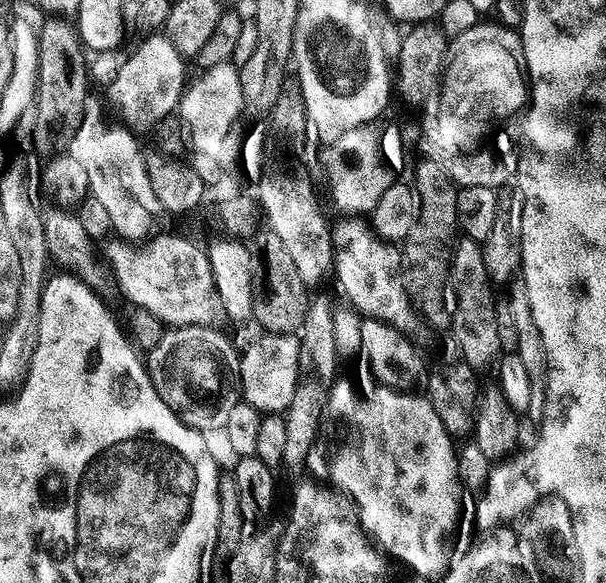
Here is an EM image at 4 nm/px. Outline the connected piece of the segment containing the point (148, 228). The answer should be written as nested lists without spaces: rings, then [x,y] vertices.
[[[83,120],[73,131],[71,138],[74,139],[68,146],[68,152],[84,164],[88,172],[90,194],[94,200],[100,201],[111,217],[113,233],[119,239],[142,244],[145,238],[157,232],[158,221],[164,218],[164,211],[146,171],[143,151],[138,151],[138,142],[134,139],[137,137],[129,129],[114,126],[100,131],[94,138],[93,124],[90,120]]]

